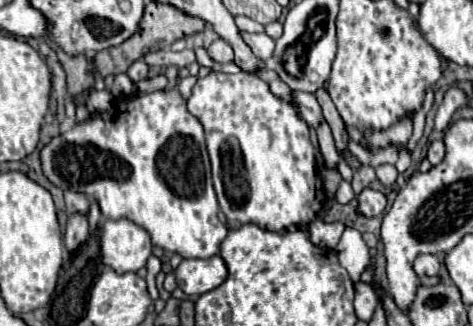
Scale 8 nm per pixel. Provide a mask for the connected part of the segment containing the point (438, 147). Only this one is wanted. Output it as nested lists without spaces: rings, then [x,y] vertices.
[[[435,140],[435,142],[429,146],[427,160],[429,160],[433,166],[437,166],[443,158],[445,158],[445,144],[443,144],[443,140]]]

